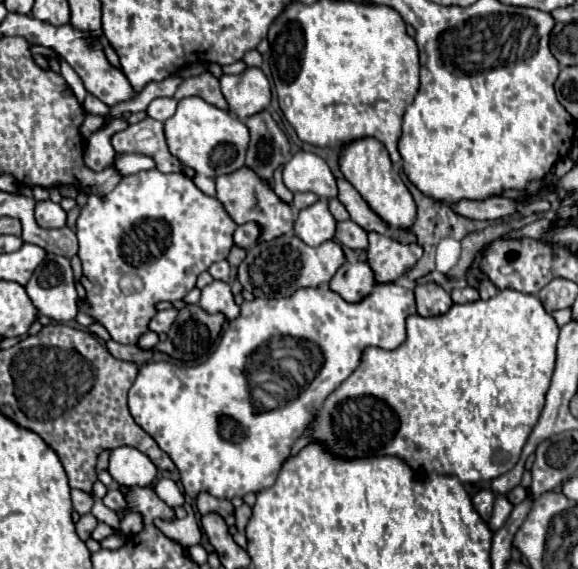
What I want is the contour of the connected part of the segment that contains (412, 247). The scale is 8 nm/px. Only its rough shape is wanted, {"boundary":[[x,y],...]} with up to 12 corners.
{"boundary":[[368,232],[368,264],[382,284],[396,282],[422,256],[400,244]]}

